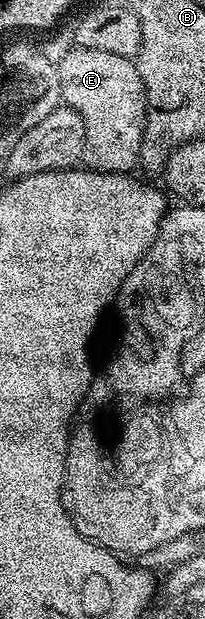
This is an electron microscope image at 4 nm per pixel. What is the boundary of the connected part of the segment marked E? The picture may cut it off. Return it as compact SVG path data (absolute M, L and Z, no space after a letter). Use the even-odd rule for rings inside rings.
M74 47L64 52L58 71L62 104L77 111L85 123L82 164L99 173L134 170L139 165L139 152L147 122L145 87L134 60L113 55L109 51Z

